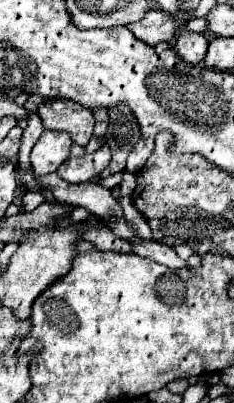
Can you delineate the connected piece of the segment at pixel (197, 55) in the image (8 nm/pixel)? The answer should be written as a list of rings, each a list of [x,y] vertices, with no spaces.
[[[184,30],[176,38],[176,52],[190,66],[200,64],[204,60],[204,56],[206,56],[206,50],[208,50],[208,40],[204,38],[204,34]]]

